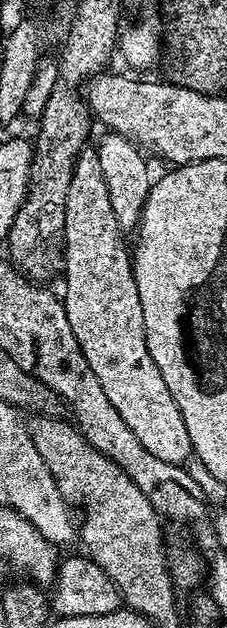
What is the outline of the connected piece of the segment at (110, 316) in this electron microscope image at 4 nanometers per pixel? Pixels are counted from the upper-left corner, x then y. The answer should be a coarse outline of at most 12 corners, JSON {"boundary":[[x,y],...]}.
{"boundary":[[98,153],[66,193],[62,298],[106,401],[161,461],[193,458],[150,349]]}

